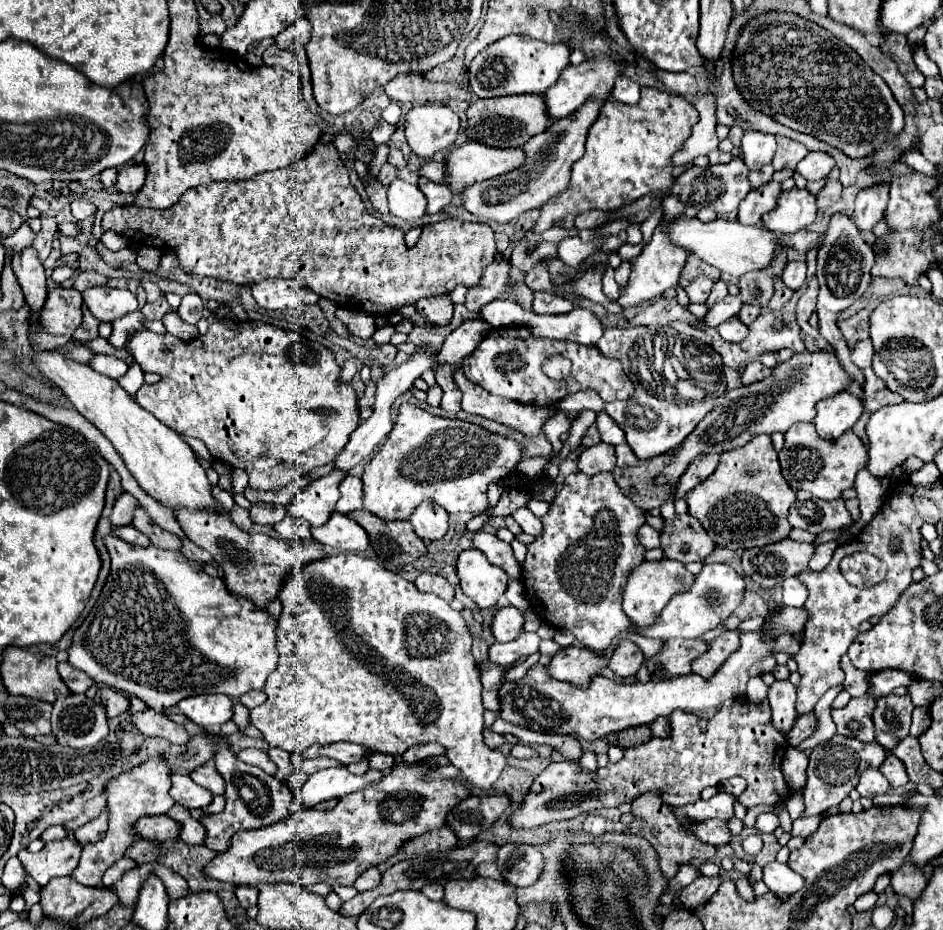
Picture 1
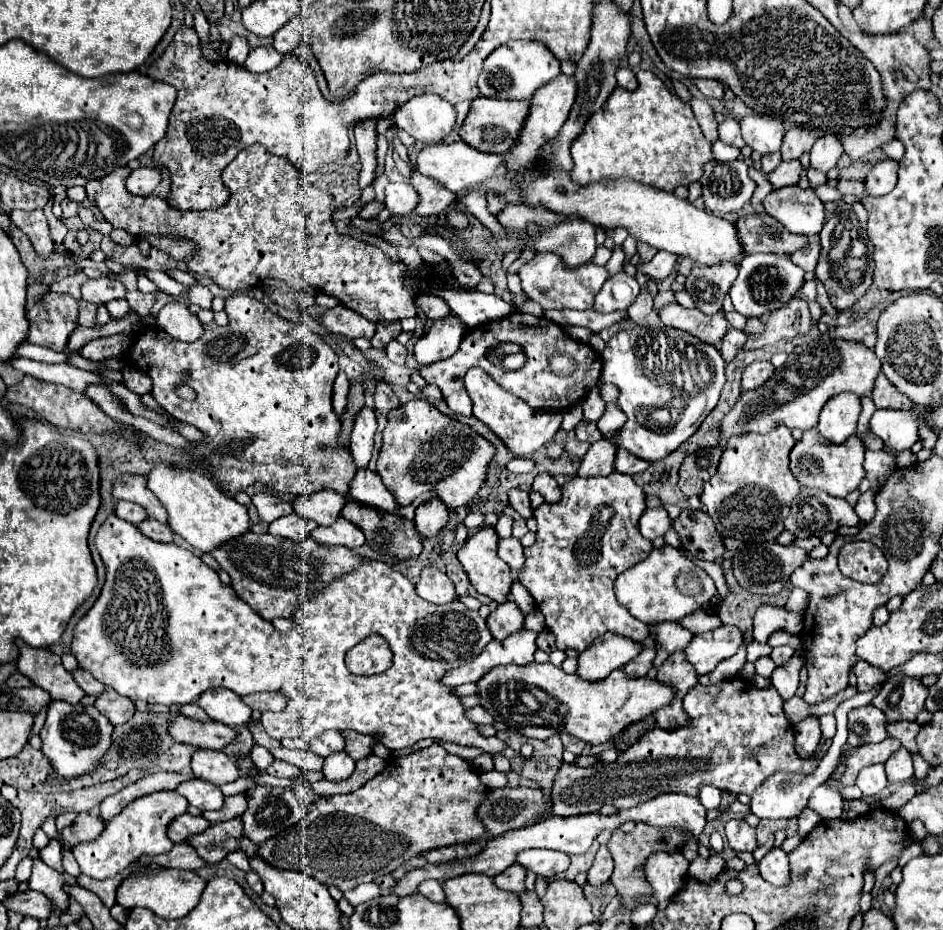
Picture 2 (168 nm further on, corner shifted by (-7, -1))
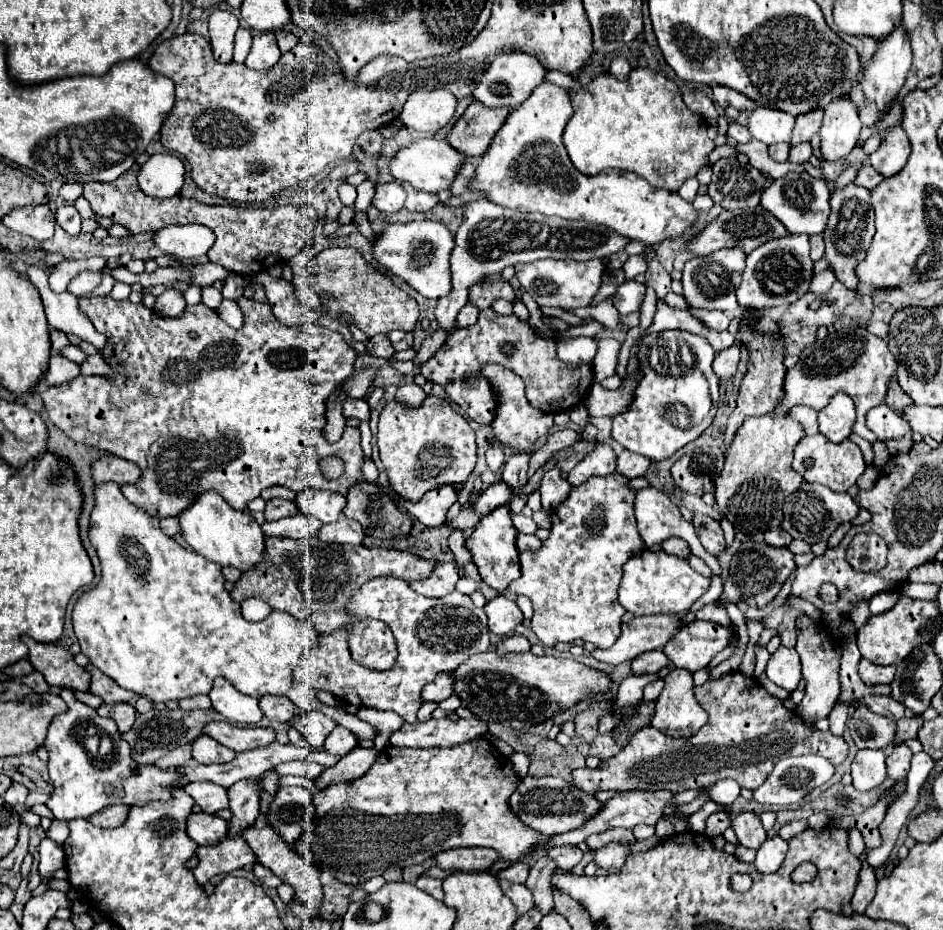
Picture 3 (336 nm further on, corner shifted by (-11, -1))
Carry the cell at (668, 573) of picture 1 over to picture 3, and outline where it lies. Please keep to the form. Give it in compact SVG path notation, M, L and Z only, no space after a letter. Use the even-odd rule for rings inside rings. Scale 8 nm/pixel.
M647 550L639 558L627 560L619 586L619 604L633 616L647 614L681 614L701 598L709 588L709 578L695 572L685 558L667 554L665 550Z

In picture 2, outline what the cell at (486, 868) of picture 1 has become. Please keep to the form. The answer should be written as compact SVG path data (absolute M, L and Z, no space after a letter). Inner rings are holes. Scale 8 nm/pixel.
M513 864L505 872L497 874L493 878L493 882L495 882L495 886L499 886L503 890L511 890L511 892L521 894L525 890L525 870L519 864Z

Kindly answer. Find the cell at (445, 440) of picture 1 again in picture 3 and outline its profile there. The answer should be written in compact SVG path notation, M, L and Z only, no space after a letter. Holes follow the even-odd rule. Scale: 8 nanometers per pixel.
M433 394L425 398L421 408L413 410L397 402L387 402L379 414L377 446L391 488L409 502L419 502L427 490L437 486L463 484L477 462L475 432L469 422L457 414L447 400Z

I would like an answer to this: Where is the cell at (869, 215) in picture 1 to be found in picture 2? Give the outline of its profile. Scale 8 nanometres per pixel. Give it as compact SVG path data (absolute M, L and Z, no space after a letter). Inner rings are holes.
M883 160L873 166L873 170L867 174L865 182L865 194L867 196L883 196L891 192L897 184L897 162L895 160Z

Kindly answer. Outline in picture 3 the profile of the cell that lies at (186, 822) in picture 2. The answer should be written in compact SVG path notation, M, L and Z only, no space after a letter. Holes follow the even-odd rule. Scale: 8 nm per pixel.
M191 814L187 820L187 834L199 842L199 846L209 846L221 842L229 832L229 822L215 814Z

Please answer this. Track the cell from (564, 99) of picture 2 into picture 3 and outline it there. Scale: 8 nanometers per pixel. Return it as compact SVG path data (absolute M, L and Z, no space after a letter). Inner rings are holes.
M539 84L523 106L511 110L491 146L479 158L467 190L481 192L485 200L503 208L605 224L621 236L641 240L647 246L673 238L695 224L695 208L677 192L651 188L643 178L625 170L601 170L597 176L587 176L573 168L561 140L571 114L573 106L565 88Z

